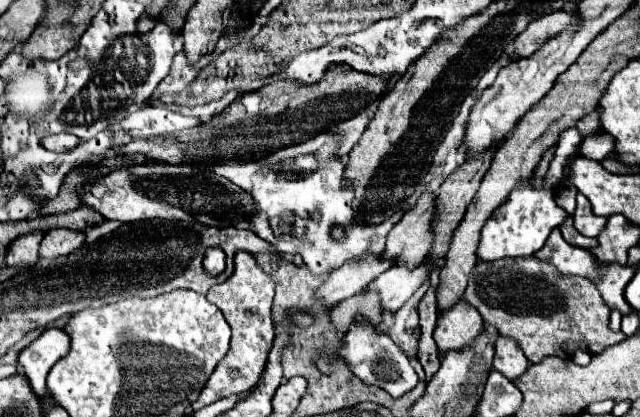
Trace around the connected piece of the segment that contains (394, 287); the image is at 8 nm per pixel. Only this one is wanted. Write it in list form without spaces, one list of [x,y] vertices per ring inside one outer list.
[[[426,260],[420,268],[408,270],[404,266],[392,266],[384,274],[380,274],[370,286],[368,292],[380,294],[380,304],[384,312],[396,312],[424,282],[428,280]]]

